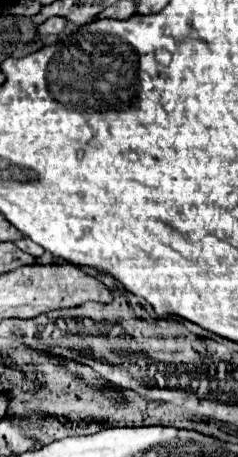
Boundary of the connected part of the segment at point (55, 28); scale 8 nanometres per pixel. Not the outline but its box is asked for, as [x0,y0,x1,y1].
[38,16,68,36]

